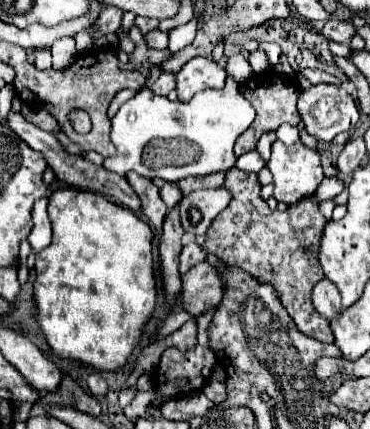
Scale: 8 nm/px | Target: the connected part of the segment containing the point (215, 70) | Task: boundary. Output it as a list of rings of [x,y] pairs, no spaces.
[[[195,57],[177,73],[179,101],[189,101],[195,93],[205,89],[223,89],[225,79],[227,73],[219,63],[207,57]]]

